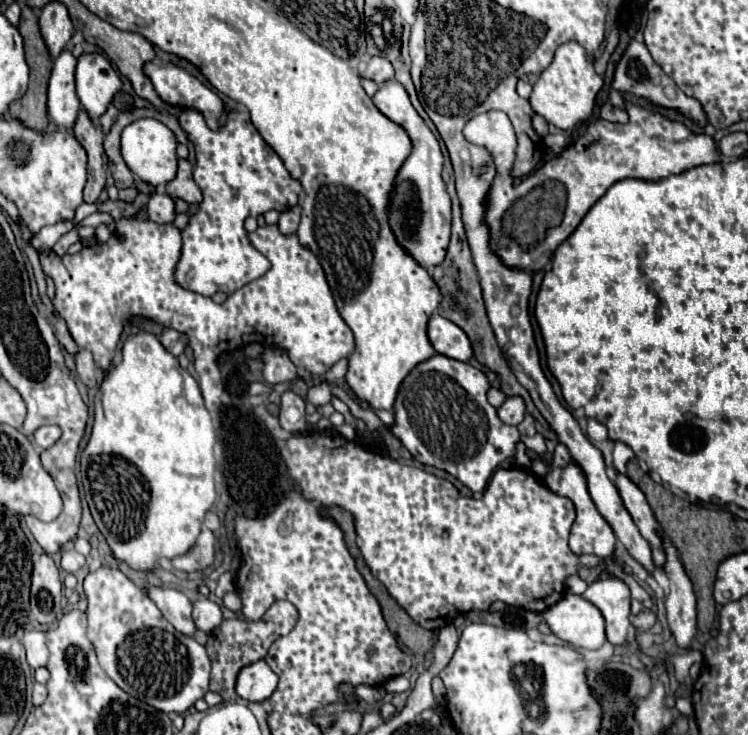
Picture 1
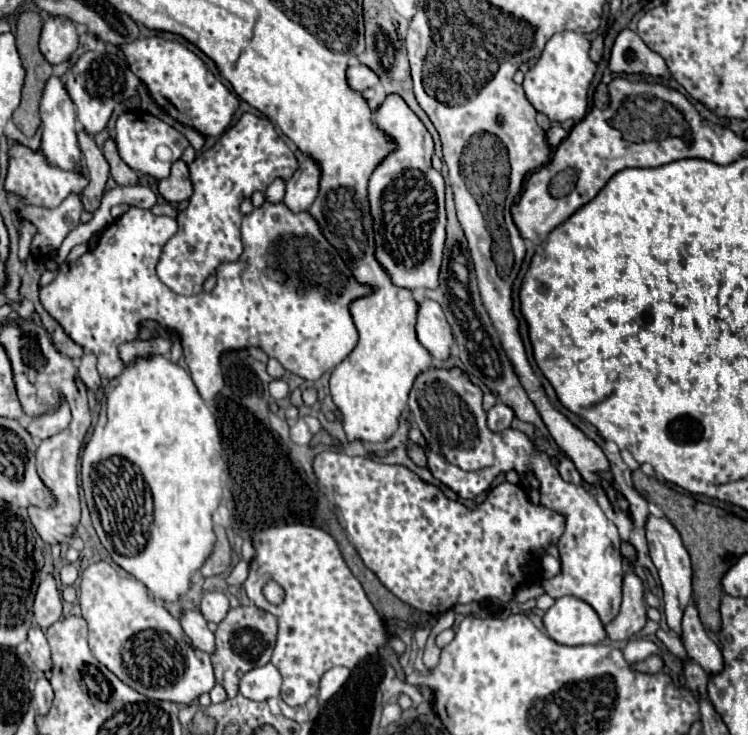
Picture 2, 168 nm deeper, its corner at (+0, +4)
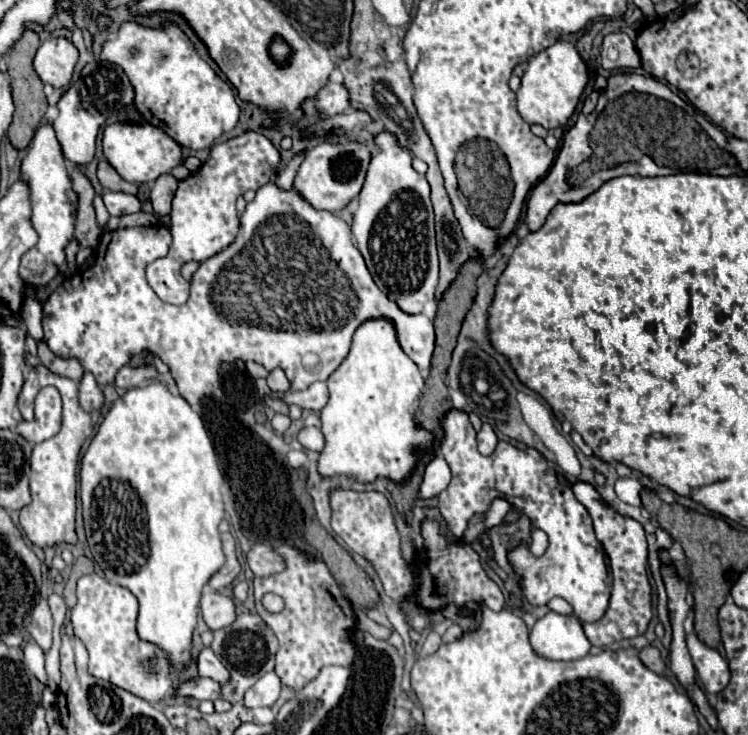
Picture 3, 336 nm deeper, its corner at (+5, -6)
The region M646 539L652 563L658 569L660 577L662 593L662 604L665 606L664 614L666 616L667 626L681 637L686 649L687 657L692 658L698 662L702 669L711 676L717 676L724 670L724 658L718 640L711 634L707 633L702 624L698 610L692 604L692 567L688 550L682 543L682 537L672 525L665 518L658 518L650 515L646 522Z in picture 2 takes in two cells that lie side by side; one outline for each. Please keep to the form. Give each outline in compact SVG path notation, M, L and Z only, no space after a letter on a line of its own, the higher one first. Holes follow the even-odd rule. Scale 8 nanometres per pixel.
M650 515L646 522L646 539L652 563L658 569L660 577L662 593L662 604L665 606L664 614L666 616L667 626L677 634L678 637L682 636L682 617L688 605L692 604L692 567L688 550L682 543L682 537L672 525L665 518L658 518Z
M694 604L688 605L682 617L682 636L687 657L698 662L711 676L724 670L724 658L718 640L707 633Z

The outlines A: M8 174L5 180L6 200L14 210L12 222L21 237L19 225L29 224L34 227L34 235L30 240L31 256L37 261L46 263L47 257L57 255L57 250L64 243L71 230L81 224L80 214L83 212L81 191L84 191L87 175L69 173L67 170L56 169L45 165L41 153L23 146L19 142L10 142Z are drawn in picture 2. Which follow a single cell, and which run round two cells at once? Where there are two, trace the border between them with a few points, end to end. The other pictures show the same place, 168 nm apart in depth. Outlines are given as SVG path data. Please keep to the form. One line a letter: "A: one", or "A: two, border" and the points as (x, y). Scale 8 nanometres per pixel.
A: two, border (79, 192), (70, 193), (54, 207), (26, 202), (19, 194), (12, 190), (7, 193)

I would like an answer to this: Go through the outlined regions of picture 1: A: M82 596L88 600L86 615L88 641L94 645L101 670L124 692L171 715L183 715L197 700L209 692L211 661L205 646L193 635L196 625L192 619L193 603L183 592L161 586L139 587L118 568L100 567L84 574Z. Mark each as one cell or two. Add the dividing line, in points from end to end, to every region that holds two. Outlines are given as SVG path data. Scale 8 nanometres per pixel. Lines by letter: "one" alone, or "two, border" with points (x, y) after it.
A: two, border (141, 587), (143, 593), (177, 629), (192, 636)

